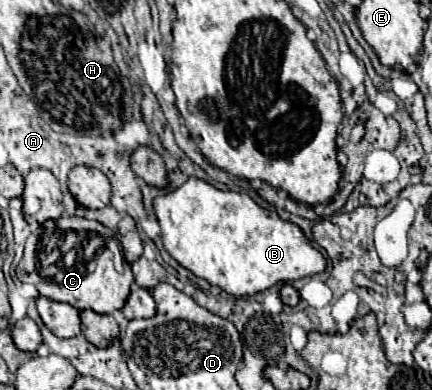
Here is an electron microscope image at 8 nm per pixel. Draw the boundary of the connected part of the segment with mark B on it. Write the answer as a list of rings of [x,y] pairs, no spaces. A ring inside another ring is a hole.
[[[188,178],[180,188],[154,198],[154,212],[162,228],[162,244],[166,252],[194,276],[208,280],[232,296],[252,296],[268,290],[278,282],[292,282],[304,276],[318,274],[326,268],[322,254],[310,246],[302,230],[290,222],[280,220],[276,212],[258,206],[248,194],[218,190],[200,178]]]

